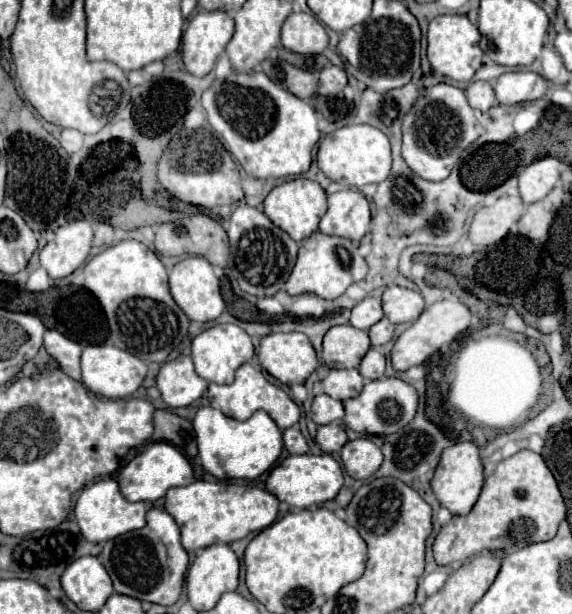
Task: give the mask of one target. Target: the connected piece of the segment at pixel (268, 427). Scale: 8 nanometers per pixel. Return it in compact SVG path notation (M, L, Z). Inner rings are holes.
M202 406L192 424L198 447L198 455L192 461L202 461L204 470L218 480L238 478L254 481L260 474L268 472L282 454L282 430L264 410L258 410L248 420L240 422L224 416L218 408Z

